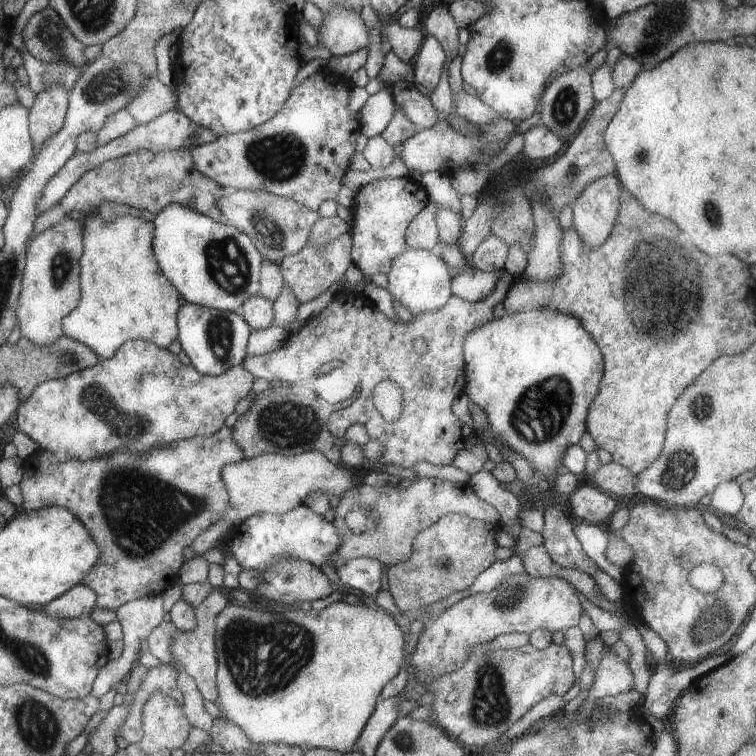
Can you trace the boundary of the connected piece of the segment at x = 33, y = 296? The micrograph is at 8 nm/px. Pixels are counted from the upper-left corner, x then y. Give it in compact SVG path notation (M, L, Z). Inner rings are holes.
M65 218L57 226L37 234L31 238L31 246L27 246L27 268L23 270L23 282L17 302L17 318L21 338L29 338L39 346L47 346L57 342L61 332L61 318L71 314L71 310L79 302L79 258L81 258L81 236L83 236L83 220Z

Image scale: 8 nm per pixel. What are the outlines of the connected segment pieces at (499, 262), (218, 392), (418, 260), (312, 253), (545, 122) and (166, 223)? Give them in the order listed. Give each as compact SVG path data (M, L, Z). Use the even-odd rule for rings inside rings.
M489 236L487 240L483 240L477 250L471 254L469 264L485 274L489 272L499 272L505 266L505 260L509 256L509 246L499 240L497 236Z
M131 340L125 342L111 360L99 360L93 368L39 384L25 402L19 402L15 418L19 432L35 440L41 452L55 454L59 462L105 458L123 448L141 454L147 448L213 436L225 426L223 420L231 416L237 400L253 390L253 382L255 376L243 366L235 366L217 378L203 376L193 366L183 366L171 352L151 342Z
M407 248L401 256L391 260L391 270L387 274L387 292L391 294L393 302L399 302L413 316L419 316L421 312L437 312L447 304L447 300L453 296L451 280L453 272L441 258L425 250Z
M349 232L335 238L333 242L329 242L323 250L317 250L307 240L307 244L297 254L287 256L277 264L281 268L281 276L283 276L285 286L291 288L291 292L297 298L299 304L307 304L309 300L317 298L321 292L329 290L329 286L333 286L337 282L343 282L345 270L353 264L351 262L351 246L353 246L353 238L351 238Z
M589 58L585 68L569 70L565 74L559 74L555 80L551 80L547 84L547 88L543 90L543 94L541 94L541 108L539 108L539 124L537 126L549 128L563 142L573 138L579 132L581 124L591 114L591 110L595 108L595 104L597 104L597 100L593 96L593 88L591 88L591 74L597 68L599 68L599 62L593 64L593 58Z
M181 204L161 210L153 218L153 226L155 258L165 278L183 294L185 304L233 314L239 304L259 296L263 258L247 234Z

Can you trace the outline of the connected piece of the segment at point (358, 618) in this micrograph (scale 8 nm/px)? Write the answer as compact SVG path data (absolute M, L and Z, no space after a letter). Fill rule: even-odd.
M345 600L319 612L301 612L297 608L281 614L227 604L215 624L219 698L213 704L221 710L219 718L235 722L253 744L279 744L349 754L355 750L353 746L379 702L379 692L407 662L401 656L407 638L393 616L383 608L371 610L365 604L345 604Z

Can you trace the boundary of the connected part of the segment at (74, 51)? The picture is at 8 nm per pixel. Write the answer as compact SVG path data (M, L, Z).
M45 8L29 18L23 28L27 52L45 64L65 64L81 70L87 64L83 42L79 42L55 8Z

